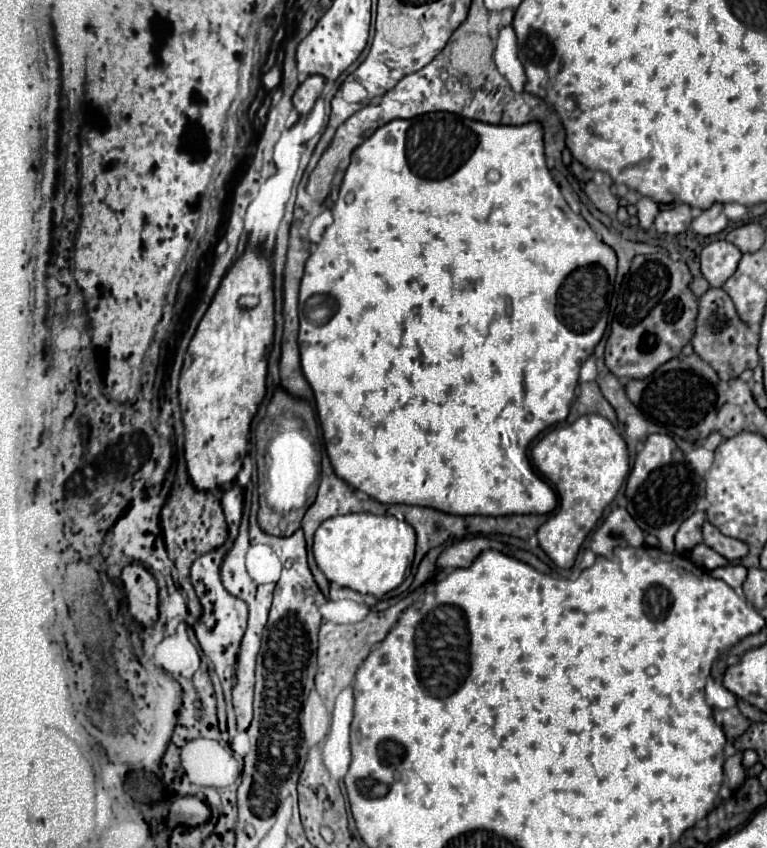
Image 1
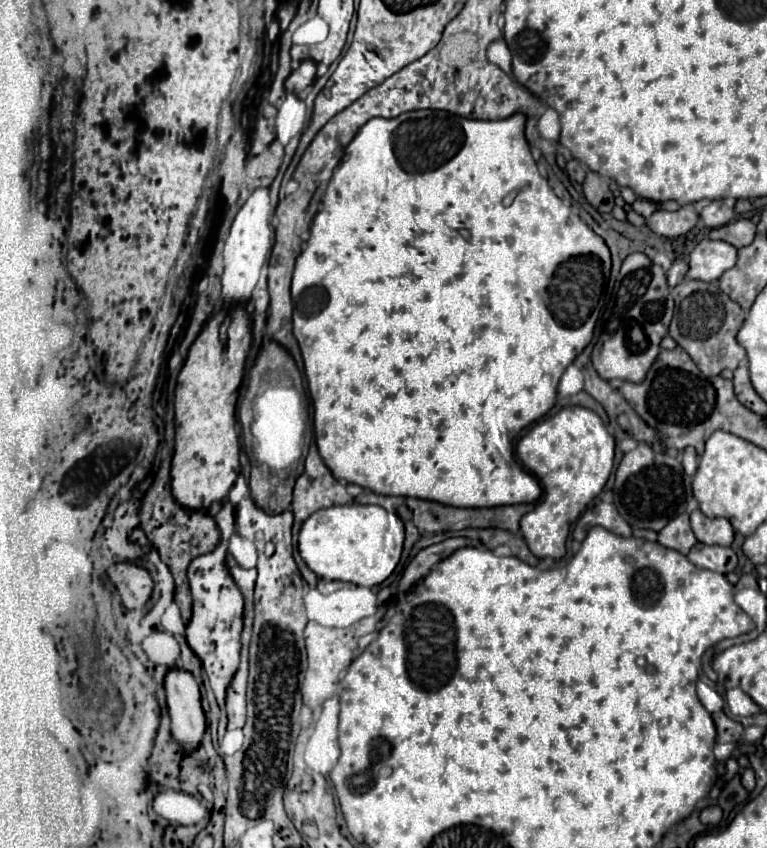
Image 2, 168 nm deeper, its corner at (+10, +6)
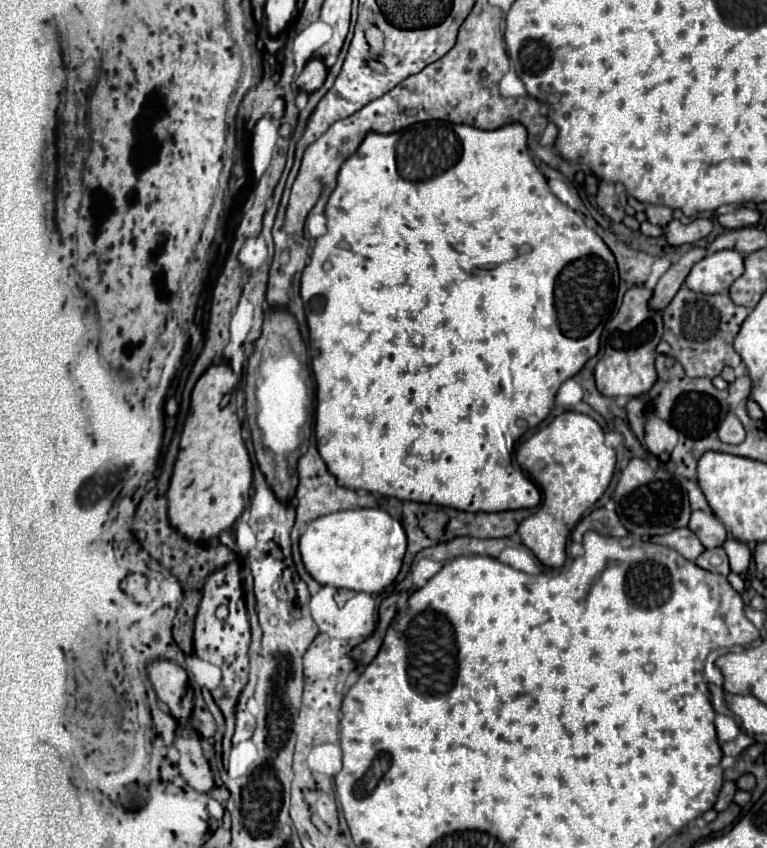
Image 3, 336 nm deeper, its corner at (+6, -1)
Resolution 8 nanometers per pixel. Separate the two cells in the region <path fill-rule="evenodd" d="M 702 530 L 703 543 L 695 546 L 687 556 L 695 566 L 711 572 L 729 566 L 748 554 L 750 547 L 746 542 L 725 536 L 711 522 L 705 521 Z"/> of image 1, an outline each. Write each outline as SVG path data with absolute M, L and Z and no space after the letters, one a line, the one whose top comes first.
M705 521L702 530L703 543L732 563L748 554L750 547L746 542L725 536L718 528L712 526L711 522Z
M705 543L695 546L687 557L691 558L690 560L691 562L694 562L695 566L703 568L709 572L716 568L729 566L732 563L724 556L721 556L721 554L715 552L715 550L709 548Z

